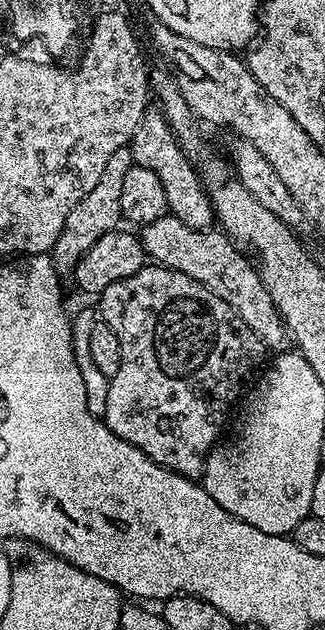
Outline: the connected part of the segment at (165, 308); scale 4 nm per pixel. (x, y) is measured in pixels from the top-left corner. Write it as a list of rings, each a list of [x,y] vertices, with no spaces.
[[[148,263],[137,275],[105,287],[97,301],[101,320],[113,327],[121,343],[121,367],[109,379],[109,395],[105,395],[105,411],[101,414],[103,422],[113,435],[125,439],[125,443],[133,443],[153,463],[183,477],[202,478],[207,457],[220,440],[219,432],[227,421],[227,412],[239,392],[240,397],[244,392],[243,380],[264,364],[263,340],[253,335],[245,319],[212,289],[158,263]]]

